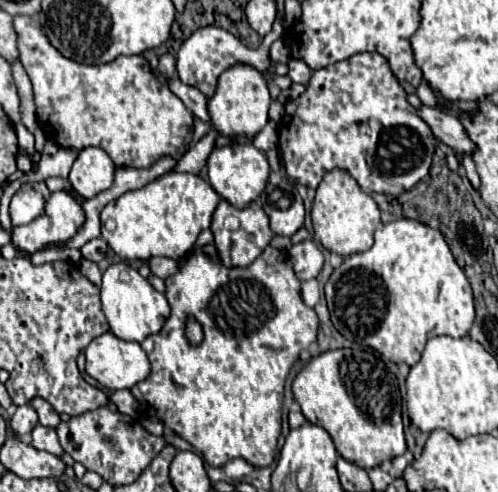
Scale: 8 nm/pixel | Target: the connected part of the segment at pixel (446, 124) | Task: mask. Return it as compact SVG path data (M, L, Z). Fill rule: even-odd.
M423 106L419 110L419 116L429 124L429 128L437 136L437 140L447 144L449 148L453 148L457 154L471 156L477 150L477 146L467 136L467 130L463 128L459 118L449 116L445 112L441 112L439 108L429 108L429 106Z

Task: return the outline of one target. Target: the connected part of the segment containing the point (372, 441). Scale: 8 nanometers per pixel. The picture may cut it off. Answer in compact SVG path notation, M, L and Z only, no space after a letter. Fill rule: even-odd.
M341 348L341 350L329 350L329 352L319 354L293 380L293 396L297 404L301 406L303 416L311 424L321 426L329 432L337 452L345 460L365 470L371 470L383 464L385 460L393 460L407 452L407 444L403 436L403 422L401 422L401 396L399 396L397 378L393 372L385 368L383 360L371 350L353 352L351 348Z

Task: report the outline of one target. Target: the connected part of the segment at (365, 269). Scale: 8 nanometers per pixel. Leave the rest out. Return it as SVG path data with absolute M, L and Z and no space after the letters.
M409 218L379 224L375 230L375 244L365 252L347 256L335 274L329 276L325 284L325 298L331 322L341 336L377 350L383 358L395 364L417 364L429 338L463 338L475 320L471 286L463 270L457 266L445 238L439 230Z

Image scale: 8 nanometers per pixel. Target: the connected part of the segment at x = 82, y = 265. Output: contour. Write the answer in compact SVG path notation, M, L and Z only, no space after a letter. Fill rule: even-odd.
M81 258L81 260L79 260L79 270L81 270L83 276L85 276L89 282L93 282L95 286L101 284L101 272L99 272L99 268L97 268L95 262Z

